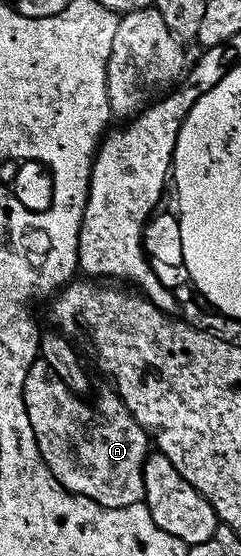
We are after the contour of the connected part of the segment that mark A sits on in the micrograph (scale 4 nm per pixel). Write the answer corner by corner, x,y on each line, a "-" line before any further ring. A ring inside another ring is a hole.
40,358
24,378
22,397
42,461
67,490
109,508
143,503
142,467
151,451
152,440
121,400
111,398
103,412
93,412
87,401
70,392

